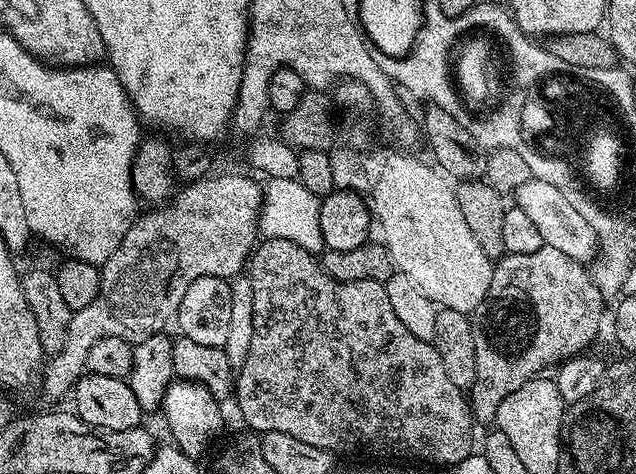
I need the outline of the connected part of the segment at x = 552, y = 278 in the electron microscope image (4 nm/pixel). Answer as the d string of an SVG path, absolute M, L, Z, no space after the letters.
M543 246L532 254L506 254L494 264L488 294L470 316L472 346L476 350L476 382L468 390L470 414L479 425L493 425L498 407L512 390L520 390L524 382L535 379L545 368L553 369L564 360L583 353L598 336L602 324L604 297L593 281L587 265L568 258L560 250Z

